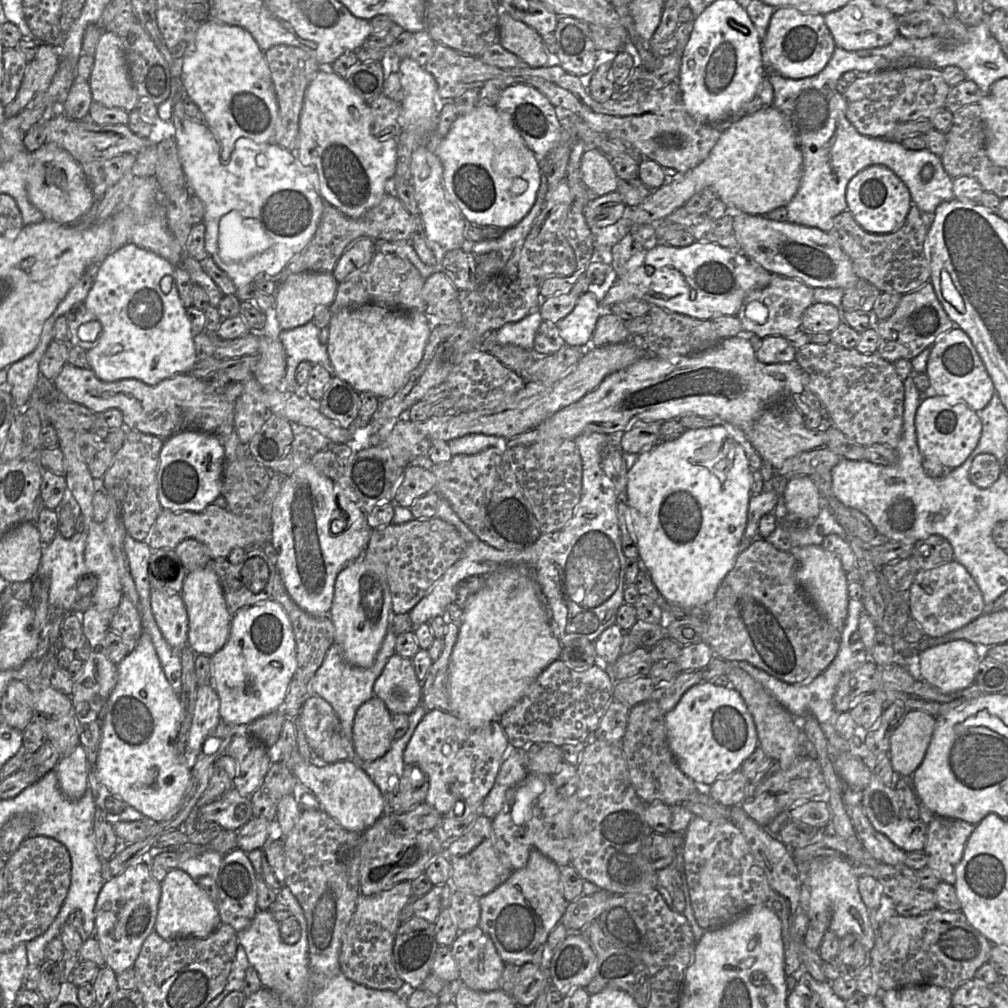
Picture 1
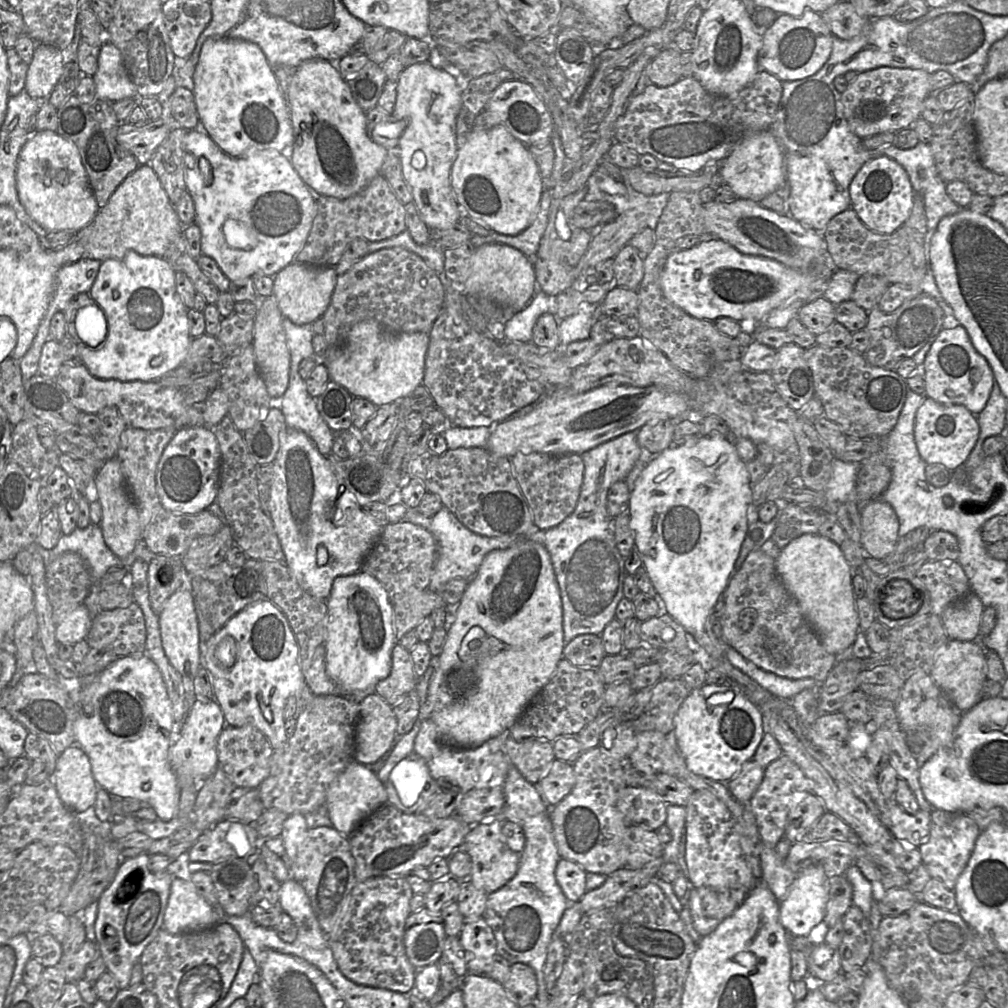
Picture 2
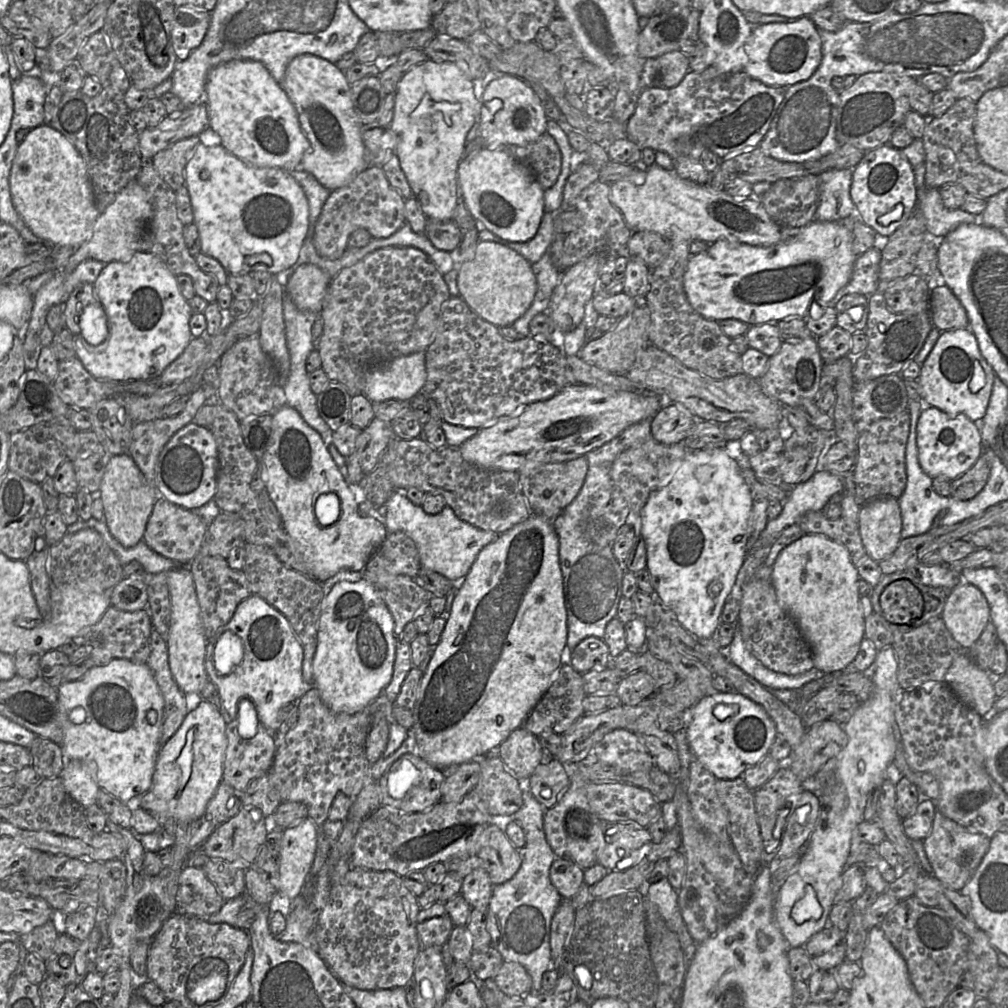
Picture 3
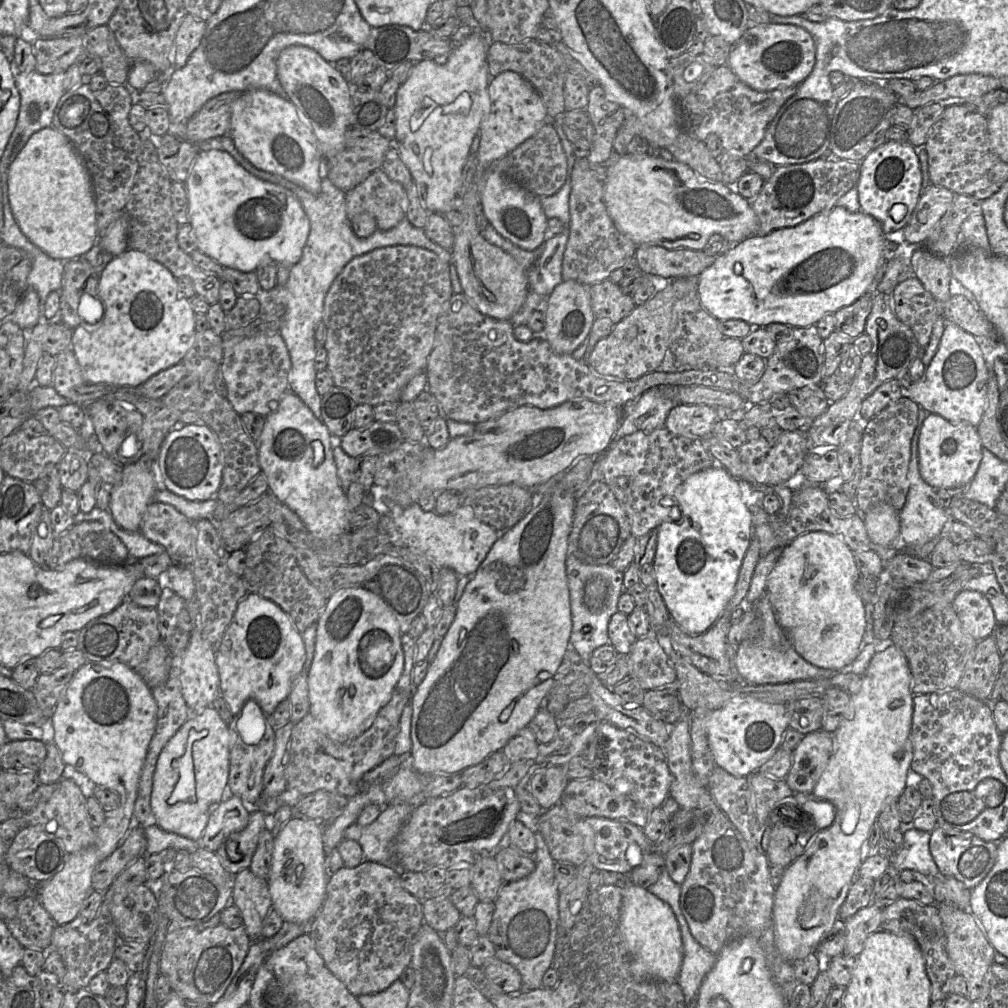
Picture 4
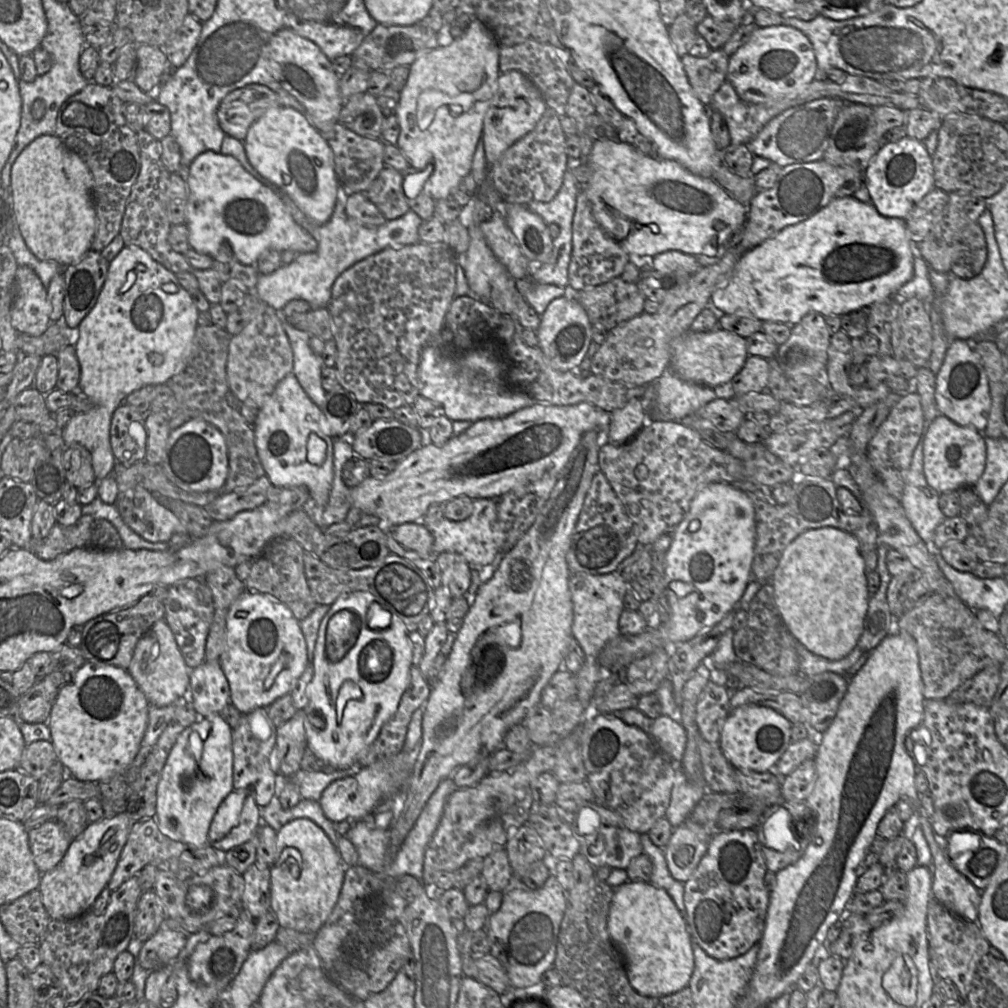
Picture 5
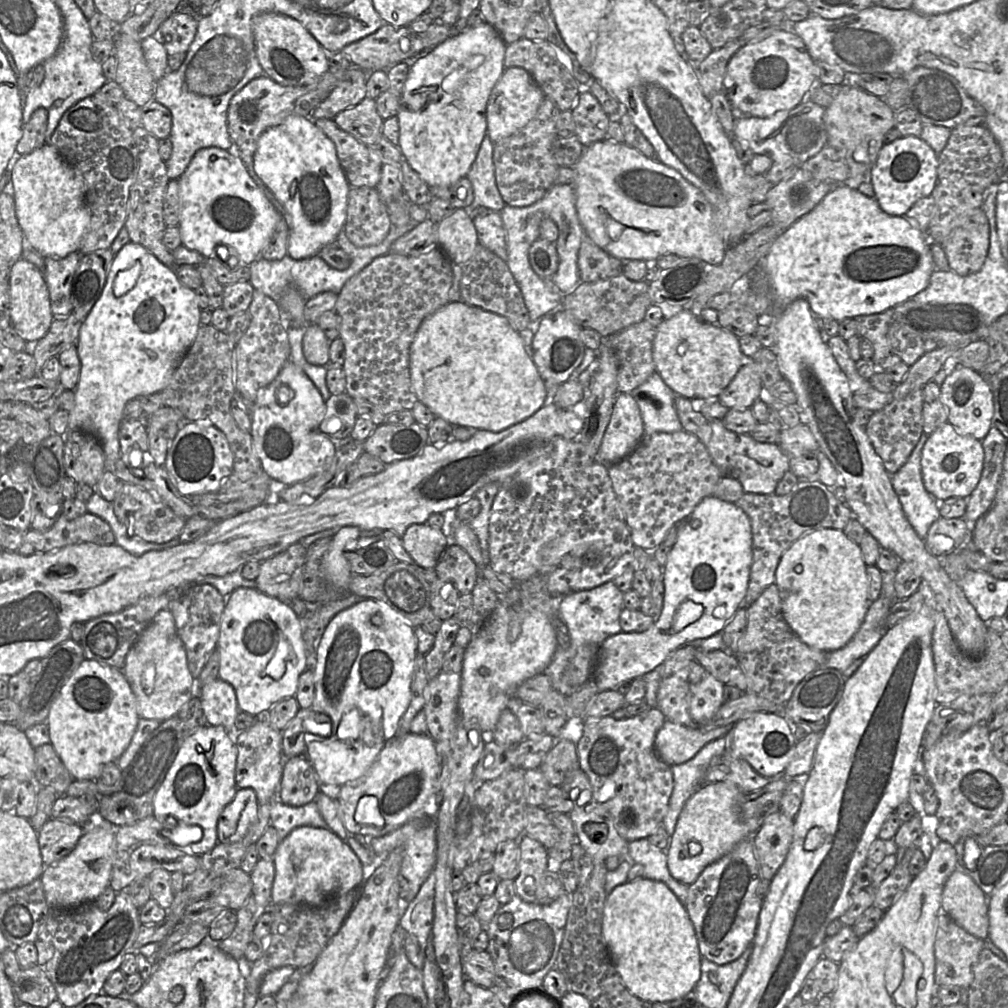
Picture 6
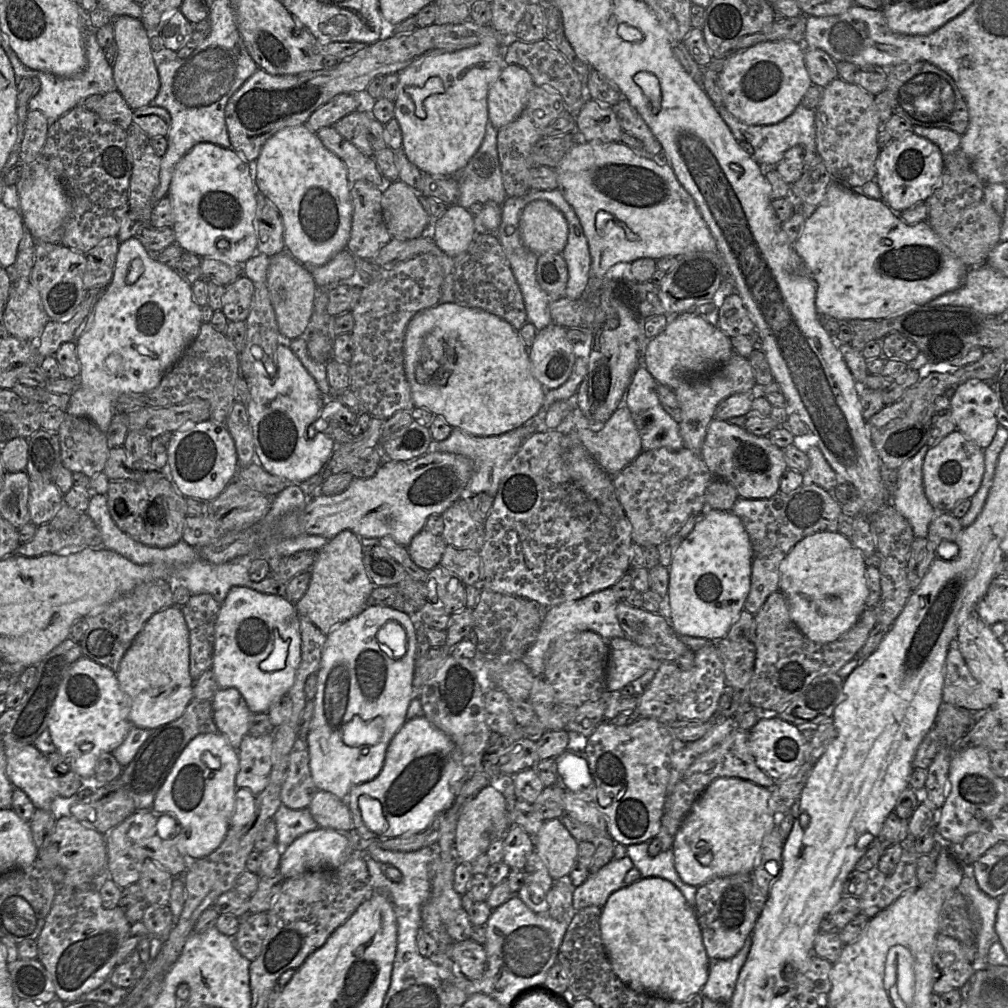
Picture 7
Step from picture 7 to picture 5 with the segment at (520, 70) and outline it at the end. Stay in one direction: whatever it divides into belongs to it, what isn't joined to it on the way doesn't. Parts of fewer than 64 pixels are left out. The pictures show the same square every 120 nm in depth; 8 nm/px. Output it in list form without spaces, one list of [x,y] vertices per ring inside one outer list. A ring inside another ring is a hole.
[[[520,71],[500,73],[497,91],[483,119],[482,137],[488,166],[493,165],[509,147],[536,127],[546,107],[540,90]]]

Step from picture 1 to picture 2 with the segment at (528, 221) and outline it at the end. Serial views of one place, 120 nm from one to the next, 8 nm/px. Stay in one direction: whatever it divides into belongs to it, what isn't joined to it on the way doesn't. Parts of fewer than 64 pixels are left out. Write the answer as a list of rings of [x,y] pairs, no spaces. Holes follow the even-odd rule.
[[[545,189],[542,193],[538,212],[533,223],[524,231],[517,235],[505,235],[491,232],[487,236],[473,234],[470,241],[477,248],[488,243],[502,243],[514,247],[533,259],[539,249],[541,238],[543,237],[549,220],[549,210],[551,205],[551,190]]]

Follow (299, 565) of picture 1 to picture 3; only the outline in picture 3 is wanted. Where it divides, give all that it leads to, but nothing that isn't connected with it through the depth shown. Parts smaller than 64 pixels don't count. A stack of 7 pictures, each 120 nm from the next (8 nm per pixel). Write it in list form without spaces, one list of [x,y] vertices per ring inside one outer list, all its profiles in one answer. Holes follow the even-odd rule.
[[[280,402],[272,412],[271,434],[259,463],[265,489],[281,516],[283,529],[299,551],[300,560],[307,566],[307,577],[324,583],[343,570],[362,572],[387,537],[387,529],[377,519],[359,515],[357,497],[344,477],[344,469],[335,464],[321,435],[305,422],[295,408]],[[326,493],[339,498],[340,516],[332,525],[321,526],[315,518],[314,508],[317,498]]]

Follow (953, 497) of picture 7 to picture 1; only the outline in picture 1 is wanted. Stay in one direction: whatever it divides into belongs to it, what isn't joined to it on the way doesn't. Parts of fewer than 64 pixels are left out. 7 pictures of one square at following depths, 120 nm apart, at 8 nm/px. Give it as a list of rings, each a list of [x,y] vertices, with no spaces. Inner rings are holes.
[[[935,395],[920,402],[915,426],[917,444],[922,456],[939,461],[947,469],[954,469],[965,462],[976,448],[982,433],[982,422],[976,411],[965,403]]]

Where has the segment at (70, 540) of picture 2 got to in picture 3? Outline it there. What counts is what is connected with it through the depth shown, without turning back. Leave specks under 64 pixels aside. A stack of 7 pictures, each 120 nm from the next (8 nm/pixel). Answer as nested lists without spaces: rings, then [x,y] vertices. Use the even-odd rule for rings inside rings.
[[[91,517],[88,521],[79,519],[74,524],[67,527],[67,533],[73,534],[88,528],[94,529],[101,535],[106,544],[115,552],[123,566],[132,561],[137,561],[143,566],[147,575],[155,575],[172,569],[178,569],[179,567],[186,567],[179,565],[172,559],[156,553],[147,546],[144,540],[138,542],[138,544],[134,547],[123,547],[111,535],[106,523],[98,521],[93,517]]]

